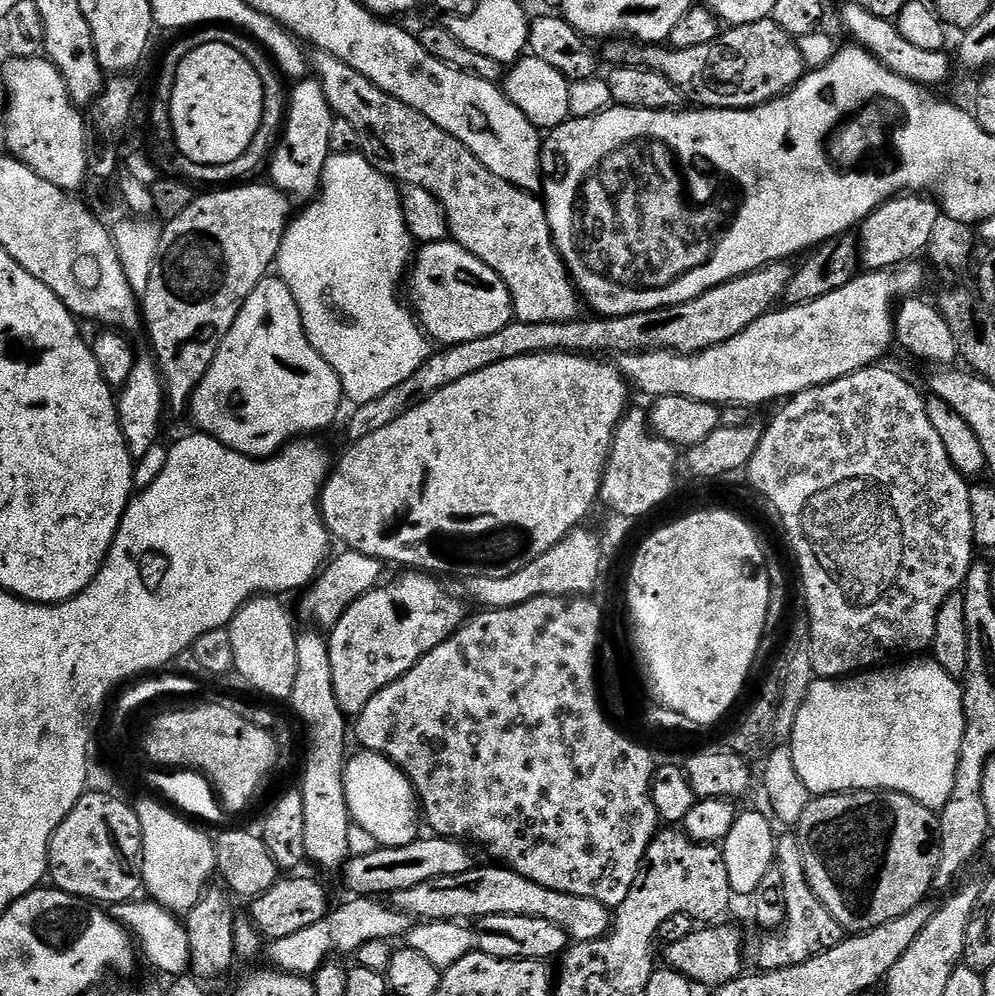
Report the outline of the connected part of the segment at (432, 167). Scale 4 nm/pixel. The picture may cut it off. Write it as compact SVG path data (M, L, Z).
M327 54L317 57L315 75L324 86L328 105L336 116L346 118L358 130L362 155L383 176L391 176L393 181L401 185L422 186L422 190L430 190L430 194L442 202L451 239L486 262L486 266L490 266L490 270L494 270L494 274L506 282L506 290L510 290L512 295L515 319L522 322L570 322L581 319L582 297L556 248L548 221L548 209L539 195L524 192L518 186L498 178L498 174L490 174L490 170L486 170L486 166L482 166L482 162L478 162L478 158L474 158L474 154L470 154L462 142L435 126L425 115L374 86L370 78L358 74L358 70L346 66L341 60L333 60Z

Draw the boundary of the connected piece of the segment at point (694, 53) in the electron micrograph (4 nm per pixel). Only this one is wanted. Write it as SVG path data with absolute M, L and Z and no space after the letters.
M770 18L759 20L753 24L738 24L706 46L692 46L690 50L678 50L671 46L645 46L628 38L617 38L603 45L604 56L609 65L623 66L635 64L641 68L649 68L674 82L674 86L685 97L688 96L696 106L705 108L756 108L771 100L777 100L788 93L804 75L806 69L802 62L802 54L798 50L796 40L782 26L778 26Z

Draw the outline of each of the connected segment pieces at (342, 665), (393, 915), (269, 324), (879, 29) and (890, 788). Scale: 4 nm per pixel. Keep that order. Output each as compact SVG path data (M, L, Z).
M420 570L405 571L405 576L397 580L381 583L371 588L366 595L358 598L338 618L338 622L327 633L328 649L330 650L330 666L334 673L334 698L338 698L338 706L349 718L359 716L360 712L386 686L390 686L398 678L409 672L423 656L430 654L434 646L446 642L463 626L466 619L465 601L447 592L432 574Z
M348 898L341 908L333 907L327 916L323 916L314 926L306 926L306 930L298 930L286 938L271 941L266 948L268 960L273 969L281 972L293 972L295 976L315 977L316 972L335 952L355 954L366 942L386 940L396 942L396 939L407 937L414 927L413 917L405 912L389 906L376 898Z
M269 274L254 286L254 294L246 298L234 326L230 326L230 334L226 334L210 370L206 370L206 378L196 387L190 413L199 431L213 436L230 450L243 456L267 458L275 456L285 444L297 438L320 434L316 432L330 427L339 418L343 404L346 404L346 397L342 382L338 374L334 374L330 362L310 346L290 286L286 286L279 275Z
M848 2L848 5L841 10L840 20L844 23L845 30L852 35L851 43L865 48L871 56L878 58L878 62L882 62L894 74L921 86L944 84L951 78L954 60L953 57L952 60L948 57L947 51L918 50L918 46L913 46L911 42L906 42L906 38L902 38L893 21L878 18L878 14L870 14L870 10L862 10L862 6L858 6L855 2Z
M900 662L839 680L813 679L794 722L790 751L794 770L813 797L837 792L901 792L922 806L939 810L954 790L954 774L964 737L964 690L961 681L935 662Z

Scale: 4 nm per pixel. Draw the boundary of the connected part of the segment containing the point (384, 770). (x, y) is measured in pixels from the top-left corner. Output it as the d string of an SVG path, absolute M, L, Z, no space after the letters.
M360 750L357 753L344 766L346 802L354 823L373 836L381 848L397 848L414 842L421 835L422 809L408 775L394 761L376 752Z

